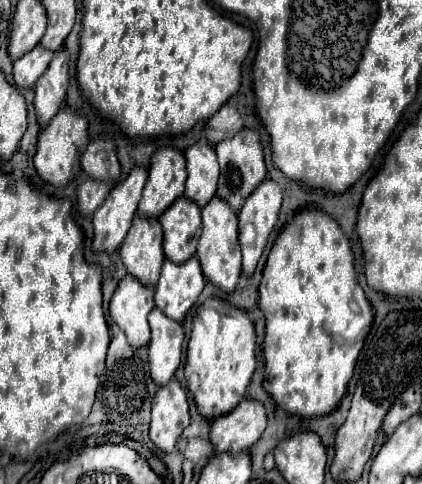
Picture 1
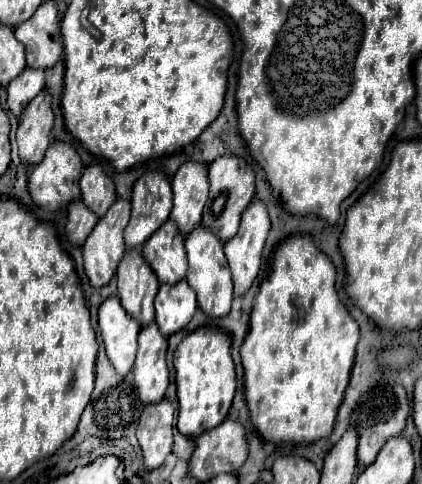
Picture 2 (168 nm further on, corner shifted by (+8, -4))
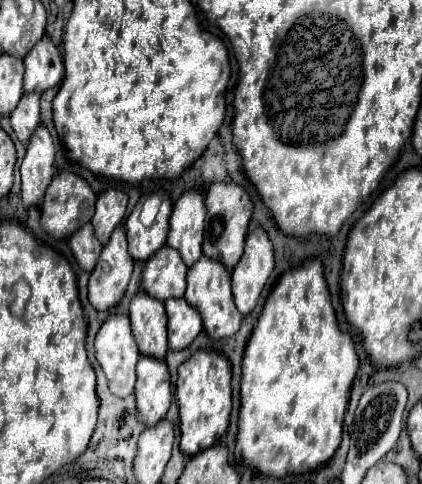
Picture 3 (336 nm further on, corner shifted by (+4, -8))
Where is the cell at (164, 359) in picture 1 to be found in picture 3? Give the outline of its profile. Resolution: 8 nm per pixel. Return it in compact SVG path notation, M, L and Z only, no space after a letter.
M140 356L136 368L136 408L138 418L144 426L156 424L160 418L166 416L170 408L170 372L168 364L162 358L154 356Z

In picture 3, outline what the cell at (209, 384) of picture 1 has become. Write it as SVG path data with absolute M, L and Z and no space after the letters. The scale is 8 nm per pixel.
M200 348L196 350L180 368L176 382L176 400L180 408L180 450L186 456L210 448L222 438L228 428L230 410L232 410L232 390L230 390L232 370L224 354Z

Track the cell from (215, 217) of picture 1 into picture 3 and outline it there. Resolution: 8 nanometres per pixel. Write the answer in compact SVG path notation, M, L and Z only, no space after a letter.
M200 256L200 260L190 266L188 270L188 288L186 288L186 296L184 296L192 306L198 308L202 322L204 322L204 330L208 332L208 336L212 338L228 338L234 336L240 328L242 322L242 314L238 312L234 298L232 298L232 280L230 280L230 270L224 268L224 264L220 260L212 260L208 256Z

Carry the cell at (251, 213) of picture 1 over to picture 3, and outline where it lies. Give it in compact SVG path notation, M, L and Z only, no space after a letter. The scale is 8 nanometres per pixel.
M254 226L244 242L240 262L232 270L232 294L236 308L246 316L256 306L256 300L274 270L272 242L264 228Z

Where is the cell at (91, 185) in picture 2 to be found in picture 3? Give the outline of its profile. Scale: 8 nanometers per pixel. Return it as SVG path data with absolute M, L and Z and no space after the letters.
M108 188L98 194L92 226L100 242L108 240L108 236L112 234L112 228L116 228L116 224L122 222L126 214L126 204L128 204L128 196L122 190Z

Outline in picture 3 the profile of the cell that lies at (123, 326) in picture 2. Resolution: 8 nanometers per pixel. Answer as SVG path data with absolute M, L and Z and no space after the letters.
M124 314L108 316L106 322L100 326L100 330L96 334L94 348L96 348L96 360L98 360L98 364L102 366L106 378L108 378L110 390L120 398L132 394L134 384L136 384L136 362L140 358L140 350L138 350L136 340L134 340L134 336L130 332L128 316L124 316Z

